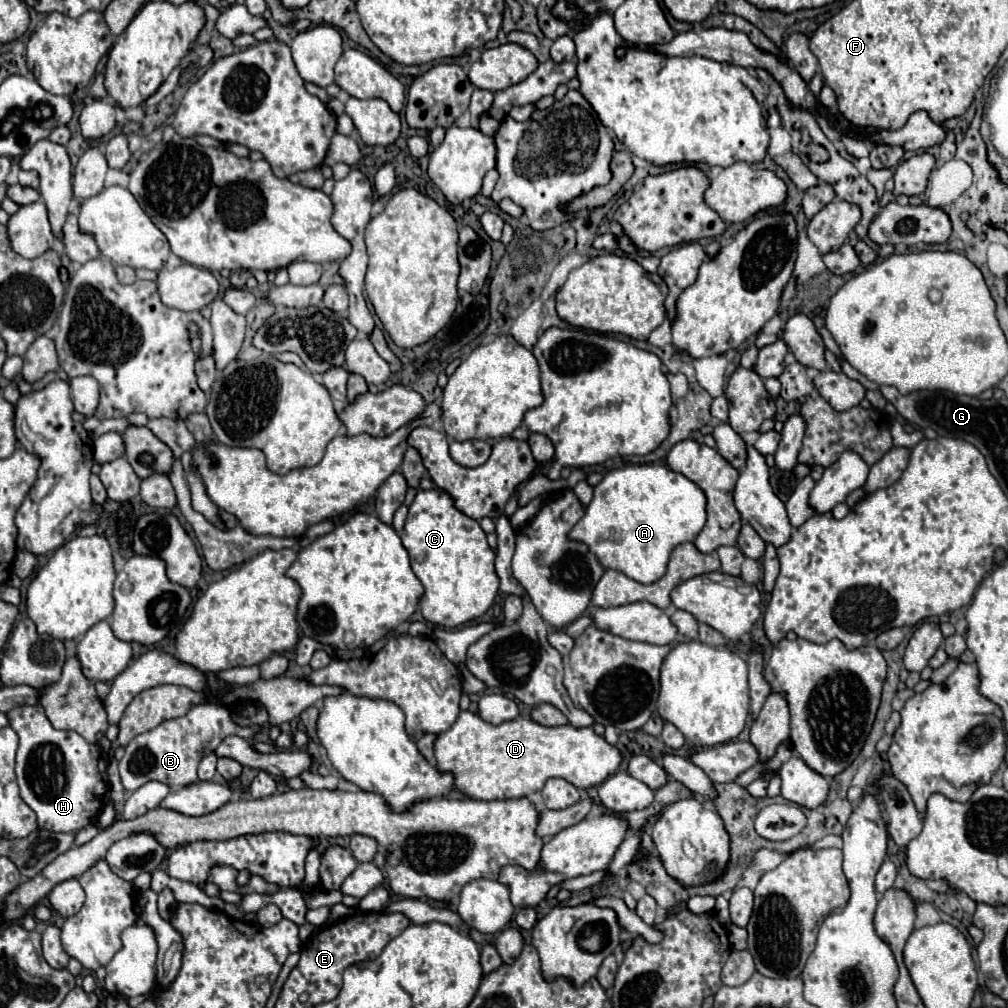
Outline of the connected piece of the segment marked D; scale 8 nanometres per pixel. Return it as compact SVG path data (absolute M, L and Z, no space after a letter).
M462 710L450 730L436 734L434 758L436 758L436 768L440 772L450 772L454 776L454 788L474 800L522 798L542 790L546 780L554 776L568 780L580 790L590 788L594 784L604 782L610 774L614 774L622 760L620 752L614 746L610 746L602 736L598 736L592 728L574 728L570 724L548 728L530 718L514 718L510 722L492 726L470 710Z

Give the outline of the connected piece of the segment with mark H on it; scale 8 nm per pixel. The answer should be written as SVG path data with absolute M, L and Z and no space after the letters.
M42 706L12 708L8 722L20 736L16 776L22 800L36 812L38 828L50 832L78 832L96 822L108 792L108 762L96 744L88 744L72 730L56 730Z

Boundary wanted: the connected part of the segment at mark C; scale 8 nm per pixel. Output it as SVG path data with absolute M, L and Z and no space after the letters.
M438 488L418 490L400 538L410 554L412 570L424 586L420 610L430 624L456 628L486 614L500 584L494 572L496 554L490 550L480 524L458 512L446 492Z

